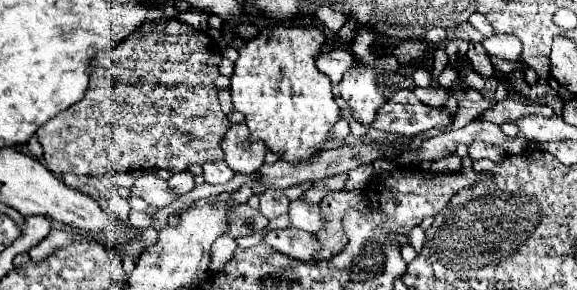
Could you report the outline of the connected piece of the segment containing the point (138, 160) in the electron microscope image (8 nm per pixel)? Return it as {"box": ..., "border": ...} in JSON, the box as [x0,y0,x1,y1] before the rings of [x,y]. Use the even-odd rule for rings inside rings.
{"box":[36,18,230,178],"border":[[[176,18],[144,22],[136,32],[124,38],[124,44],[100,50],[90,62],[90,86],[84,98],[38,128],[36,136],[44,148],[46,168],[54,174],[72,172],[76,176],[100,178],[108,172],[154,168],[176,174],[188,170],[190,164],[224,160],[220,142],[224,140],[230,122],[220,110],[218,90],[214,86],[214,80],[220,76],[220,60],[220,46],[206,32],[194,30]]]}

